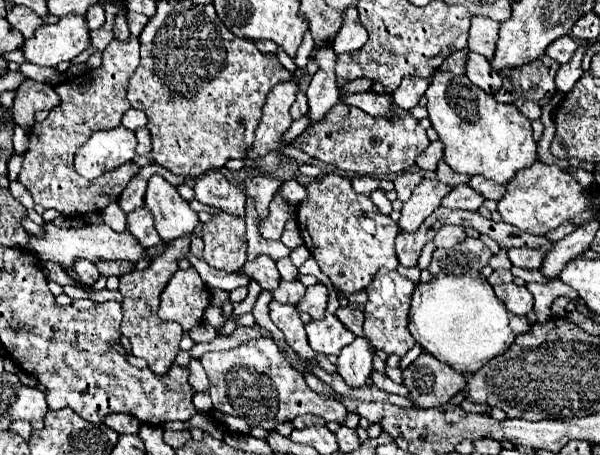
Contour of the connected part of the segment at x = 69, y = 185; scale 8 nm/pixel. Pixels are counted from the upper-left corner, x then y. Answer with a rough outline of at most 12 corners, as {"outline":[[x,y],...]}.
{"outline":[[138,38],[56,86],[18,182],[66,218],[102,212],[140,168],[88,182],[74,152],[120,126]]}

